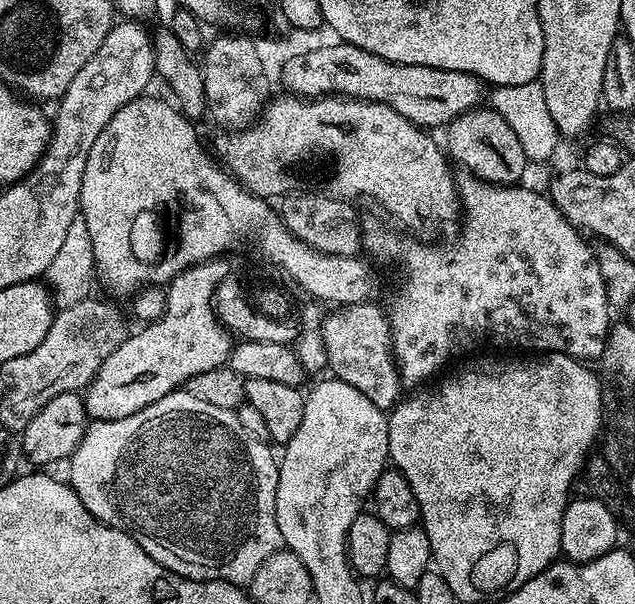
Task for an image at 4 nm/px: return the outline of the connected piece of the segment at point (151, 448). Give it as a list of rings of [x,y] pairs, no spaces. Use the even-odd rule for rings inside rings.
[[[179,389],[123,419],[99,419],[91,422],[80,445],[68,460],[68,482],[88,509],[88,513],[92,513],[99,523],[107,523],[110,527],[131,535],[140,545],[140,549],[144,549],[144,553],[148,553],[169,571],[175,571],[189,579],[222,579],[225,583],[249,585],[252,577],[256,577],[256,569],[260,569],[260,565],[264,565],[264,561],[268,561],[268,557],[272,557],[272,553],[276,553],[283,546],[282,534],[276,525],[279,460],[270,449],[270,443],[256,441],[256,437],[252,437],[252,433],[248,433],[248,429],[240,425],[235,412],[208,405],[208,401],[200,401],[200,397],[192,397],[192,393]]]

